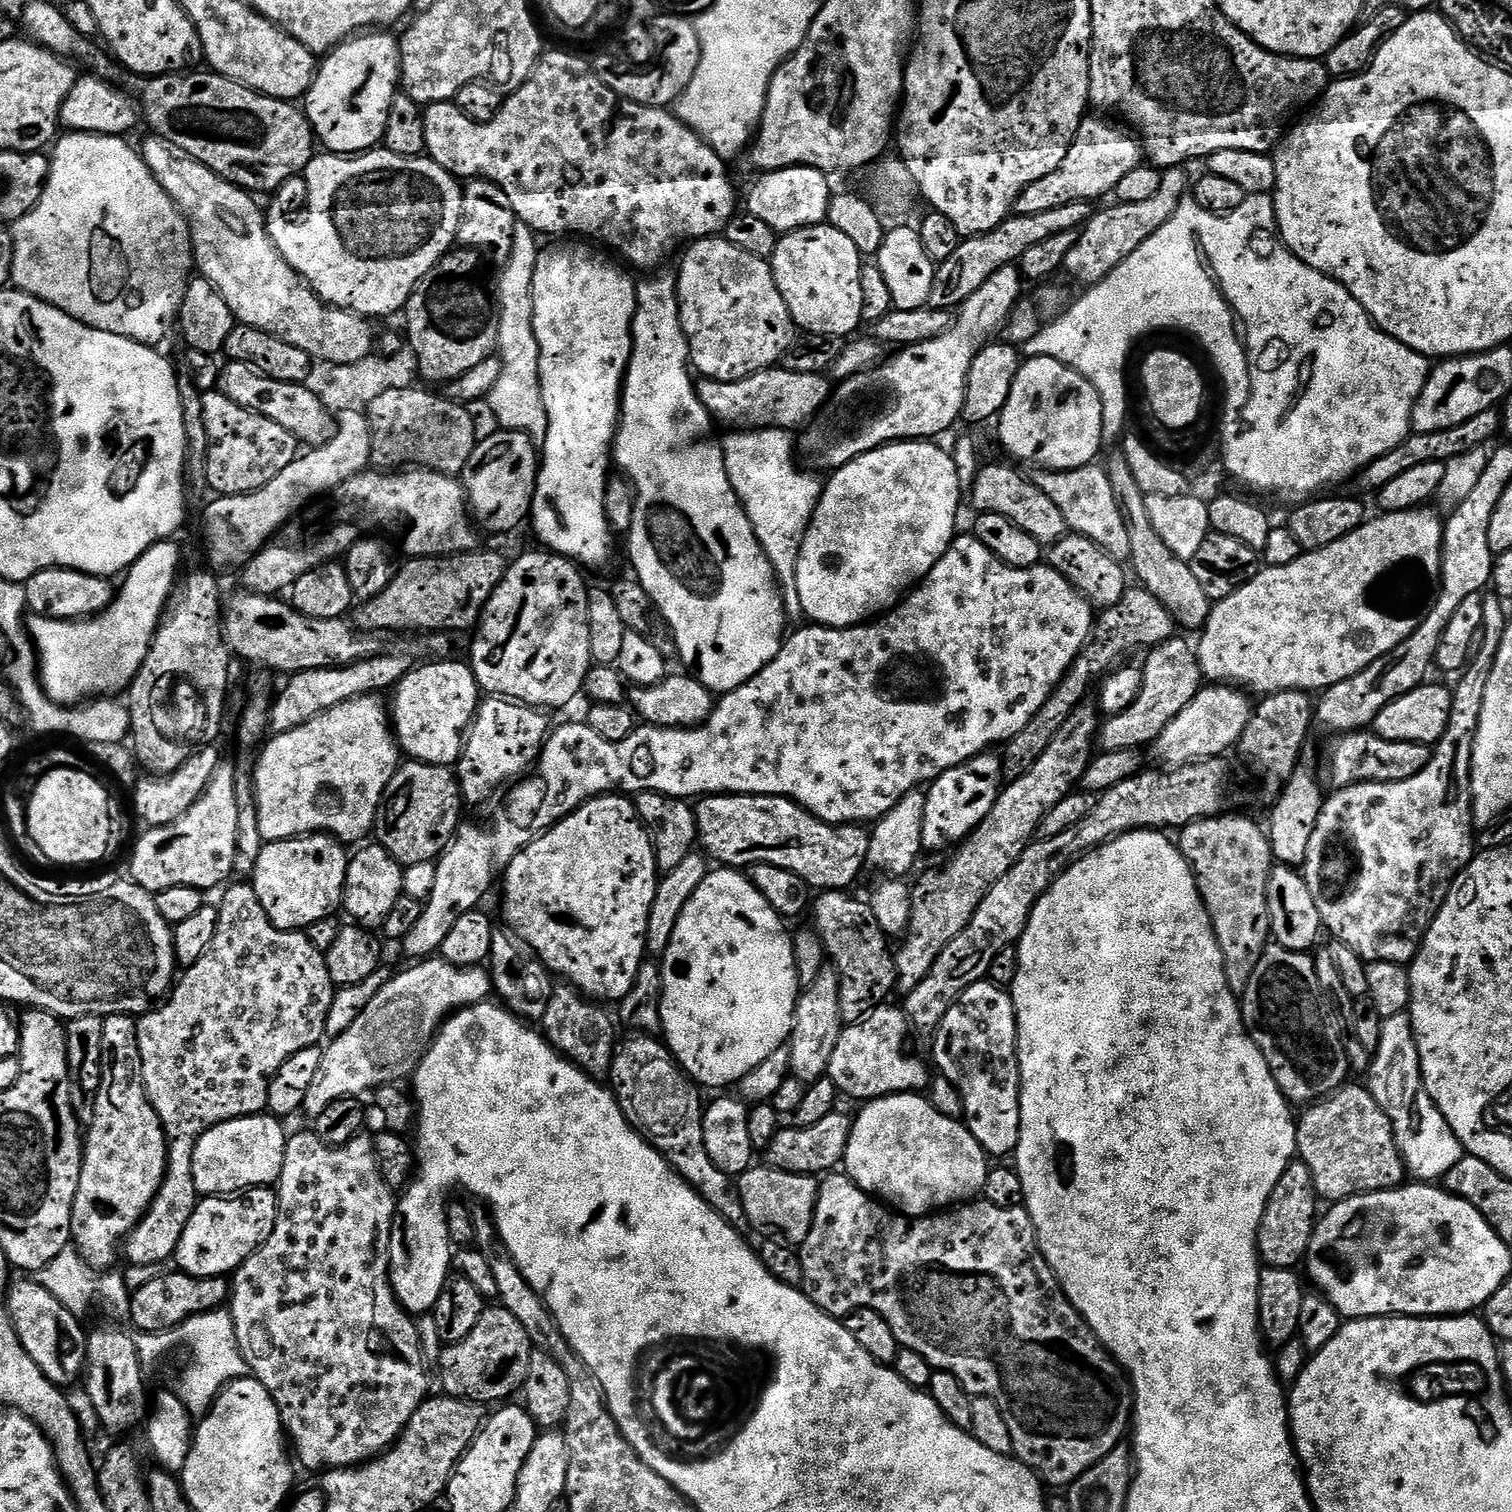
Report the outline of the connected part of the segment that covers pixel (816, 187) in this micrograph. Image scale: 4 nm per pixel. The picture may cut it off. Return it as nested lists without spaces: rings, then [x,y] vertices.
[[[798,165],[796,168],[779,168],[776,172],[765,172],[761,180],[748,192],[746,211],[754,218],[762,218],[778,234],[797,232],[800,228],[813,228],[828,218],[828,207],[834,188],[828,185],[829,177],[816,168]]]

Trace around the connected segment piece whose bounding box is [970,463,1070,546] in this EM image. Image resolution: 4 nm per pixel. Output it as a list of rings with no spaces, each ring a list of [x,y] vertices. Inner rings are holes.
[[[985,463],[981,467],[970,491],[975,511],[1002,514],[1002,518],[1010,518],[1014,526],[1026,530],[1026,534],[1030,534],[1030,538],[1037,540],[1041,546],[1051,546],[1063,540],[1069,535],[1070,529],[1066,518],[1062,516],[1062,510],[1058,510],[1054,501],[1046,498],[1046,494],[1042,494],[1042,490],[1038,490],[1038,486],[1027,475],[1015,472],[1011,468],[1013,465],[1008,464]]]

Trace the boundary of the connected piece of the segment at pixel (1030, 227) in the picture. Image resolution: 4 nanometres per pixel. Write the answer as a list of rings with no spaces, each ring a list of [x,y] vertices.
[[[1079,200],[1066,206],[1058,206],[1054,210],[1042,210],[1042,214],[1013,214],[986,234],[961,239],[958,250],[954,250],[954,254],[950,254],[946,262],[936,265],[934,286],[930,286],[927,307],[959,309],[960,305],[966,302],[966,298],[970,298],[970,294],[974,294],[974,290],[978,290],[978,286],[982,286],[982,282],[990,278],[990,274],[1015,265],[1022,258],[1022,254],[1030,250],[1030,246],[1042,242],[1045,238],[1054,238],[1054,234],[1083,229],[1093,214],[1093,205],[1087,200]]]

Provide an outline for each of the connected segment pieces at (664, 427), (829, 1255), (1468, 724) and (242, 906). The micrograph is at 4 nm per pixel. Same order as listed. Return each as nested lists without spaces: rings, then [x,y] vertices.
[[[665,270],[657,271],[649,280],[640,280],[636,286],[636,317],[632,323],[632,357],[628,363],[628,373],[624,376],[624,390],[620,398],[620,422],[616,430],[614,441],[614,464],[621,473],[626,474],[636,493],[636,505],[634,506],[634,522],[626,533],[628,540],[628,556],[632,559],[632,568],[635,579],[650,594],[650,598],[658,606],[658,610],[666,618],[666,622],[672,628],[672,636],[676,640],[676,651],[679,659],[684,659],[685,669],[691,670],[697,680],[701,680],[713,694],[733,692],[743,684],[748,684],[750,678],[754,678],[766,665],[780,653],[780,645],[786,639],[784,632],[784,598],[776,578],[776,571],[772,563],[766,558],[762,546],[752,529],[752,523],[736,491],[732,489],[730,478],[726,474],[726,462],[724,461],[724,449],[719,443],[712,441],[712,428],[714,421],[712,416],[702,406],[700,396],[696,393],[696,384],[692,380],[690,371],[690,353],[688,351],[688,338],[684,335],[684,328],[680,324],[680,297],[676,290],[677,277]]]
[[[846,1174],[825,1175],[819,1181],[819,1186],[820,1193],[814,1210],[814,1222],[810,1226],[810,1234],[804,1239],[803,1244],[799,1245],[798,1251],[804,1275],[802,1290],[827,1316],[843,1318],[860,1308],[869,1308],[882,1314],[882,1318],[890,1322],[890,1330],[894,1330],[894,1338],[898,1338],[901,1349],[909,1348],[922,1354],[922,1358],[926,1358],[926,1362],[930,1362],[930,1366],[935,1371],[954,1374],[954,1378],[962,1382],[969,1396],[985,1396],[993,1400],[998,1410],[1002,1410],[1002,1418],[1006,1418],[1006,1426],[1010,1426],[1012,1450],[1016,1459],[1021,1460],[1026,1467],[1033,1468],[1049,1489],[1067,1489],[1068,1485],[1073,1484],[1079,1476],[1086,1474],[1086,1470],[1090,1470],[1102,1458],[1106,1458],[1110,1450],[1117,1448],[1123,1441],[1120,1440],[1123,1436],[1125,1439],[1130,1428],[1134,1403],[1132,1385],[1124,1375],[1123,1368],[1105,1350],[1103,1342],[1094,1334],[1094,1330],[1090,1330],[1079,1310],[1072,1307],[1072,1303],[1066,1298],[1060,1279],[1056,1277],[1054,1270],[1040,1253],[1040,1243],[1036,1240],[1036,1227],[1027,1207],[999,1208],[987,1202],[965,1202],[939,1214],[913,1218],[885,1206],[877,1197],[868,1195]]]
[[[1488,594],[1484,596],[1484,609],[1482,610],[1482,622],[1486,630],[1486,642],[1478,656],[1469,660],[1467,668],[1459,673],[1457,684],[1452,688],[1452,709],[1450,710],[1450,722],[1442,734],[1442,738],[1434,746],[1430,762],[1414,778],[1406,778],[1398,782],[1366,782],[1365,784],[1351,784],[1345,788],[1333,791],[1327,797],[1318,814],[1318,826],[1314,826],[1314,835],[1310,838],[1310,850],[1306,850],[1306,858],[1302,865],[1302,875],[1306,886],[1310,886],[1310,895],[1314,898],[1314,906],[1318,906],[1321,925],[1328,928],[1341,941],[1343,947],[1354,950],[1361,960],[1371,962],[1394,962],[1405,966],[1411,965],[1420,948],[1420,941],[1432,925],[1432,919],[1443,906],[1448,892],[1452,889],[1452,883],[1456,881],[1456,875],[1472,860],[1478,848],[1478,840],[1474,835],[1474,823],[1472,817],[1472,751],[1474,750],[1474,738],[1478,734],[1478,718],[1482,714],[1482,697],[1486,694],[1486,682],[1490,682],[1490,670],[1494,670],[1494,658],[1498,656],[1498,650],[1502,644],[1502,634],[1506,634],[1506,617],[1504,617],[1505,605],[1499,596]]]
[[[229,883],[223,889],[224,901],[218,904],[218,930],[206,954],[183,973],[184,977],[179,977],[167,997],[168,1004],[161,1003],[157,1012],[149,1010],[136,1020],[144,1089],[164,1125],[166,1171],[152,1207],[123,1245],[123,1255],[132,1264],[160,1264],[175,1257],[182,1232],[198,1203],[192,1169],[198,1138],[216,1124],[237,1120],[239,1116],[261,1115],[268,1107],[272,1079],[280,1067],[298,1050],[315,1048],[321,1043],[332,1012],[337,989],[330,978],[325,953],[318,951],[303,931],[284,932],[273,926],[251,883],[240,883],[244,884]]]

